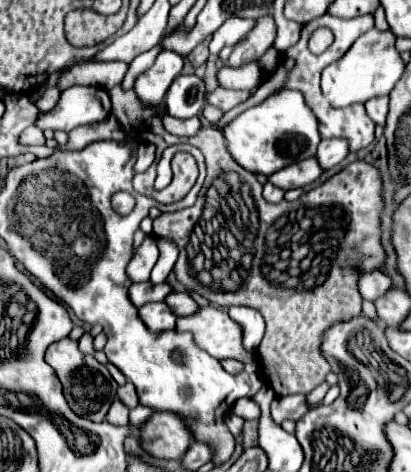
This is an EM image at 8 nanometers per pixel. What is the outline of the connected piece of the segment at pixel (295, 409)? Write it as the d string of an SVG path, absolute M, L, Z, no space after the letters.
M293 394L285 398L275 398L271 402L271 418L273 422L281 424L283 420L299 420L303 414L307 414L309 404L305 402L303 394Z

